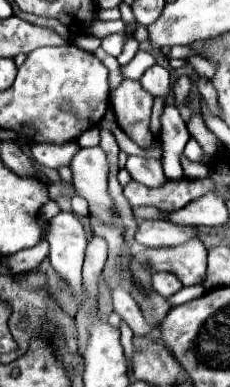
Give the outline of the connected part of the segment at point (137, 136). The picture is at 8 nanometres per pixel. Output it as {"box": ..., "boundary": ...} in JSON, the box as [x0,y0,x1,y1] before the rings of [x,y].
{"box":[111,79,153,147],"boundary":[[[124,79],[111,93],[111,105],[115,107],[121,129],[141,147],[149,147],[153,135],[149,131],[149,117],[153,97],[141,87],[138,80]]]}

